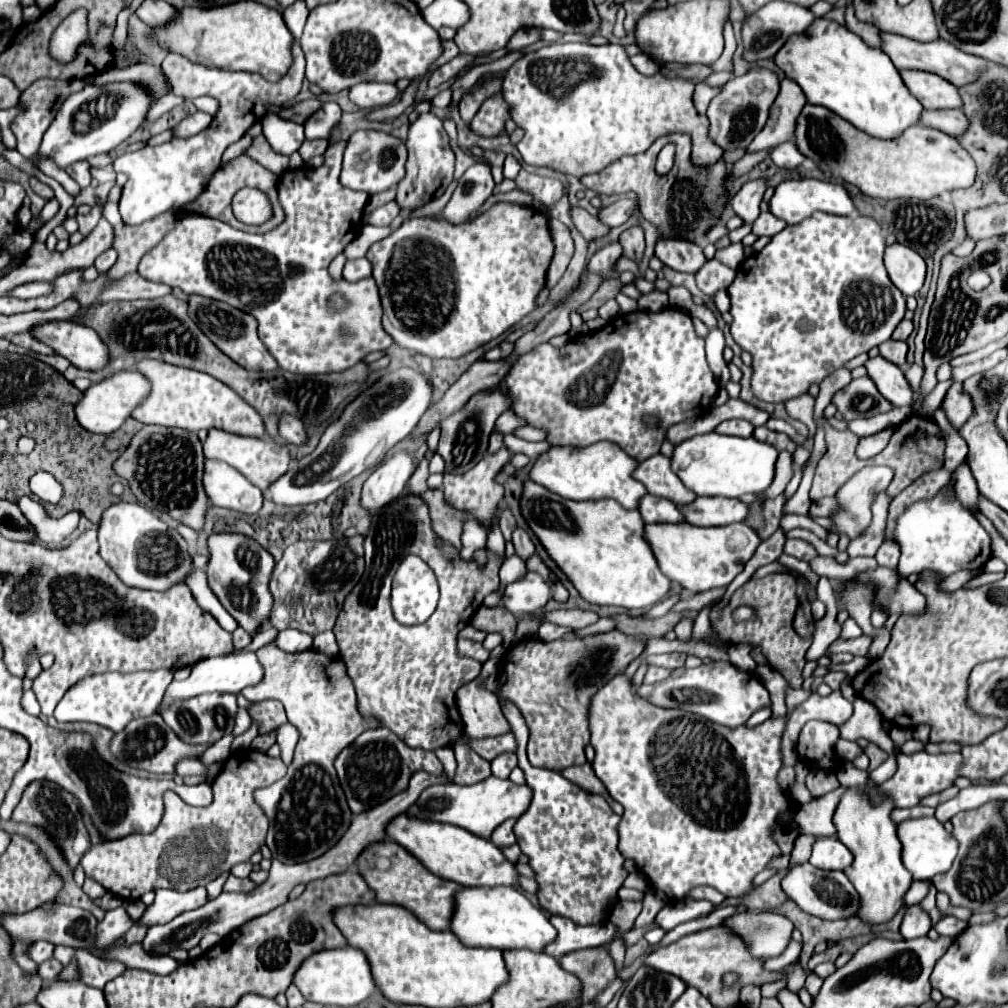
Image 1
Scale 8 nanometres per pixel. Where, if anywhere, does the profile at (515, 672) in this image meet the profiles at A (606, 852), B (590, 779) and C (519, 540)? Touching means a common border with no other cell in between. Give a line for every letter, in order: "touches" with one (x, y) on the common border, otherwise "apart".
A: touches (528, 736)
B: touches (573, 765)
C: apart

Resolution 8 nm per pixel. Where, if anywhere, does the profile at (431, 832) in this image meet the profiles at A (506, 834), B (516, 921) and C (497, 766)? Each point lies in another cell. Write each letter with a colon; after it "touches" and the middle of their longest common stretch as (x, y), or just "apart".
A: touches (494, 843)
B: touches (489, 886)
C: apart

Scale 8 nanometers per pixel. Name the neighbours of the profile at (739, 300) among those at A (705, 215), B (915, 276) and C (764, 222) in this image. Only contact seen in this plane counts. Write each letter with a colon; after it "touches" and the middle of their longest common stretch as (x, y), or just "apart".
A: apart
B: touches (888, 275)
C: touches (780, 231)

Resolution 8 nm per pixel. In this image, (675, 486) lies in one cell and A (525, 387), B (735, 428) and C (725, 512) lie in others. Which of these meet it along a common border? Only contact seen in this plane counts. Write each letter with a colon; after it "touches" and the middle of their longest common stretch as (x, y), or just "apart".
A: touches (648, 457)
B: apart
C: touches (687, 502)

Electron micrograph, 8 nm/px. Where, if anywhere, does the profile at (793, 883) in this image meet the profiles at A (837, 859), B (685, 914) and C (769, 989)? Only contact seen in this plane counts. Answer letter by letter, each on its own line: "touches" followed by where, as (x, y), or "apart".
A: touches (823, 868)
B: apart
C: apart

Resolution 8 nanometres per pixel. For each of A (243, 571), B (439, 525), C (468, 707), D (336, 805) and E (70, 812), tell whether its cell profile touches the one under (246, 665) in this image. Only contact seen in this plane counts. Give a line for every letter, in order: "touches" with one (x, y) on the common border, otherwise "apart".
A: apart
B: apart
C: apart
D: touches (262, 675)
E: apart

